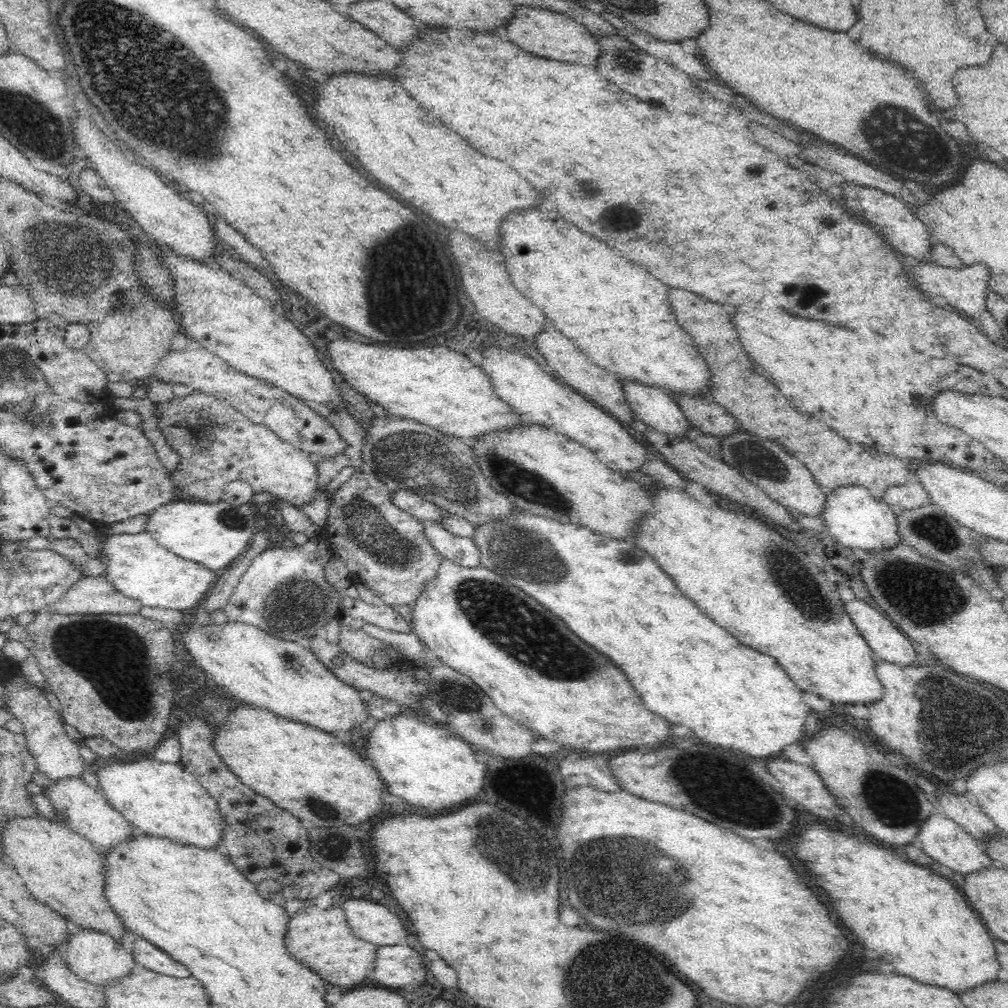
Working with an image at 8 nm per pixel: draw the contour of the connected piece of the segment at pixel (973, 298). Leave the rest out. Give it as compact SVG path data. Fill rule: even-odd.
M934 242L930 246L932 263L920 263L917 266L910 266L908 272L916 286L924 292L930 294L930 298L940 300L944 306L950 306L952 310L970 316L970 320L978 322L982 312L987 310L986 306L986 292L990 283L988 283L988 276L990 271L984 264L974 264L970 266L963 265L961 259L953 252L953 248L938 242Z

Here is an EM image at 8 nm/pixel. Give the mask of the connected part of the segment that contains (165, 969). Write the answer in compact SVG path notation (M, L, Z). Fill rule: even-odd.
M136 938L133 943L133 959L136 965L174 978L188 978L191 976L191 972L183 964L172 960L170 955L154 946L151 942Z

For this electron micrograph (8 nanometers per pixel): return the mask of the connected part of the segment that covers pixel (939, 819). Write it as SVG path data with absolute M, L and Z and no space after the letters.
M940 813L931 814L922 822L914 841L916 845L921 845L922 852L930 856L932 860L963 875L995 865L995 861L986 856L985 844L981 839L970 836L959 824Z

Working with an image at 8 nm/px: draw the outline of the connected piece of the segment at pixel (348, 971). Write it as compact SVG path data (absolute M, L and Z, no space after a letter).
M339 903L328 910L307 906L295 912L290 917L285 932L285 945L286 953L290 958L304 962L312 972L316 972L328 984L344 989L351 989L362 984L366 976L373 972L378 948L353 935Z

